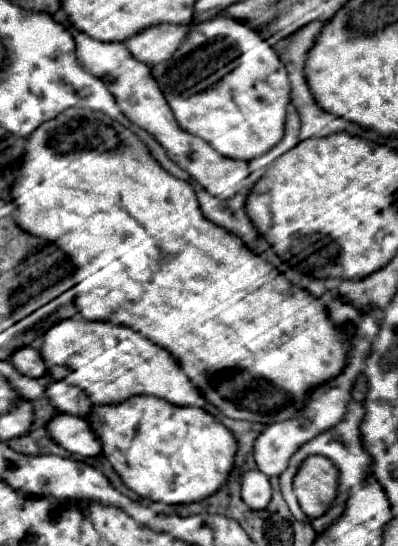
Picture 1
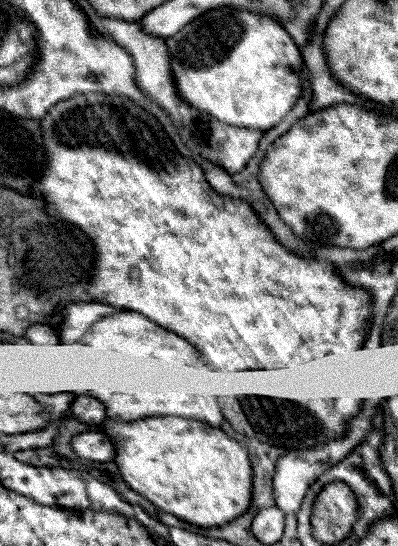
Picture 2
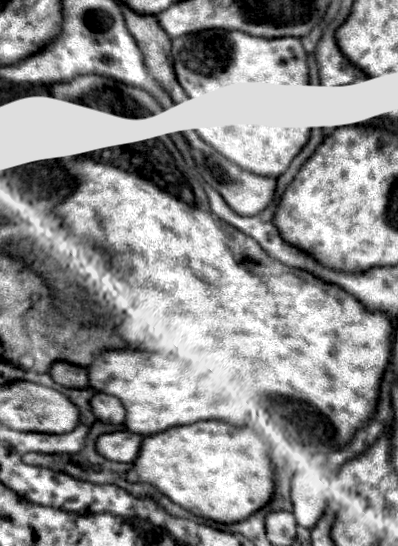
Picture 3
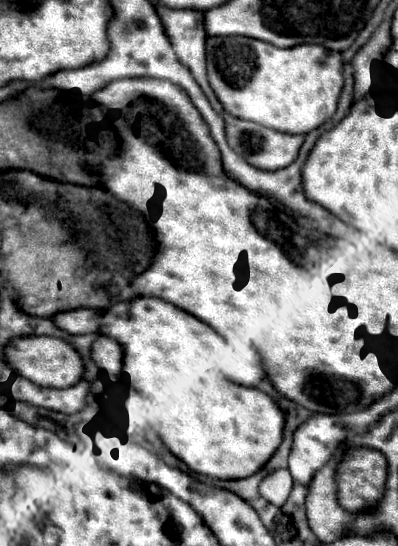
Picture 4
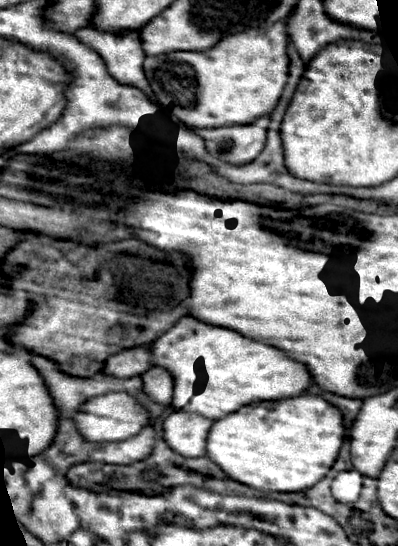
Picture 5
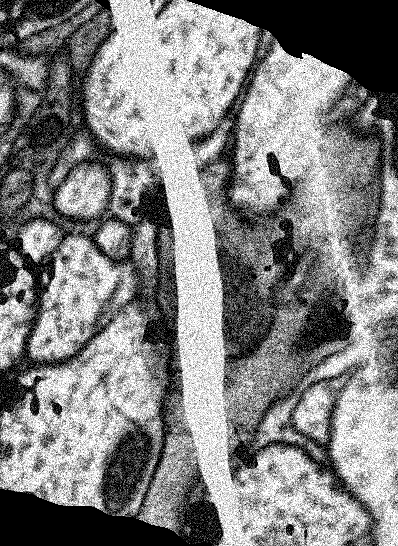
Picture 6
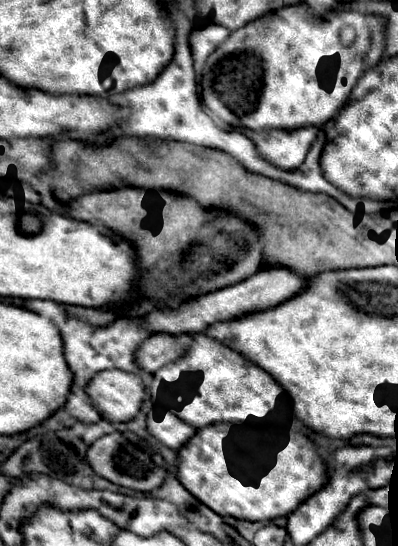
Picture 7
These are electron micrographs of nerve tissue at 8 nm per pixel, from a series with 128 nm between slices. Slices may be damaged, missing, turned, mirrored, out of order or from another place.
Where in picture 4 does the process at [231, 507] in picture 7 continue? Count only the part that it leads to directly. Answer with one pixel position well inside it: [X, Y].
[222, 430]

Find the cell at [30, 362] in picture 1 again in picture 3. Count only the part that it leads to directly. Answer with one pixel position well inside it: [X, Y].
[73, 377]

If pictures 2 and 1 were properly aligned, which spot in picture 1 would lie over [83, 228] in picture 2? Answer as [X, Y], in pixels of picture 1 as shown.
[84, 237]

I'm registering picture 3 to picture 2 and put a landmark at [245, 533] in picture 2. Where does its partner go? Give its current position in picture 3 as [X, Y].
[249, 524]

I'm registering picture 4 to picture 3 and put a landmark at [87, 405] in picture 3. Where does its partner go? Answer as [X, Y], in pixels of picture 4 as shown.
[72, 357]

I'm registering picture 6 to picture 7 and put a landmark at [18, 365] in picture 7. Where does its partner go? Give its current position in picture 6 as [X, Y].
[133, 125]

